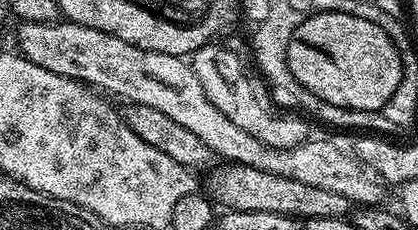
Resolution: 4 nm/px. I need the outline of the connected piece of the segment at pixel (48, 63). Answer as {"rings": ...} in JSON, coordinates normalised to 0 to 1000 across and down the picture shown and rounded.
{"rings":[[[163,91],[48,96],[43,104],[41,187],[48,235],[112,309],[141,322],[156,339],[175,339],[230,391],[299,426],[301,443],[371,465],[392,487],[404,517],[416,517],[433,552],[445,552],[481,617],[500,639],[505,665],[526,696],[550,713],[612,726],[615,739],[641,743],[646,757],[677,761],[684,774],[718,783],[744,813],[775,817],[782,830],[823,848],[852,896],[904,891],[919,865],[921,804],[885,735],[876,730],[847,670],[823,657],[787,604],[742,600],[706,643],[644,639],[627,622],[577,552],[557,535],[543,500],[531,500],[505,435],[490,413],[490,387],[455,278],[433,248],[395,239],[385,226],[347,222],[342,209],[318,204],[294,170],[282,170],[258,139],[232,135],[230,122]]]}

